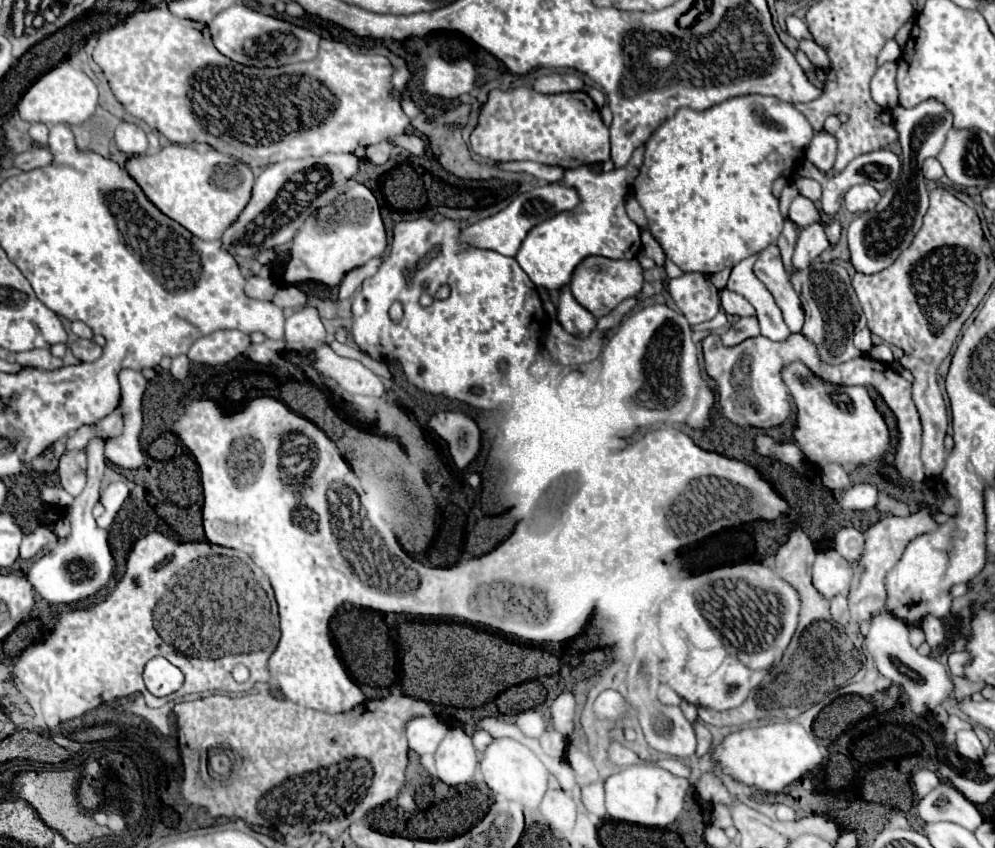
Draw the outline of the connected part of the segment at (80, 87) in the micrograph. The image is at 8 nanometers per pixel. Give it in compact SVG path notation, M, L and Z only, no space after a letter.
M60 64L46 72L18 102L20 118L26 122L42 122L42 124L84 124L98 106L98 88L96 84L78 68L68 64Z

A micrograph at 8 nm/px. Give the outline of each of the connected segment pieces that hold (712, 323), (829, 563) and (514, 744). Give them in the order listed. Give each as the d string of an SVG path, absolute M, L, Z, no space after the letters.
M720 311L716 317L694 327L694 330L713 330L726 327L728 324L726 314Z
M836 550L818 552L812 570L812 584L826 600L846 592L850 580L852 580L852 568L846 558L842 558Z
M498 738L494 744L490 744L482 756L480 768L484 774L484 782L488 784L488 788L494 794L502 794L506 798L518 800L532 808L540 804L542 796L548 790L546 766L538 760L538 756L530 748L526 748L524 744L520 744L518 740L512 740L512 738Z

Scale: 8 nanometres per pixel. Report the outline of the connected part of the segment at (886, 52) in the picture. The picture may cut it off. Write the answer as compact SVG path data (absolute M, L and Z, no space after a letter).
M888 40L886 46L882 48L882 52L878 54L878 66L882 66L884 62L894 62L900 56L900 46L894 40Z

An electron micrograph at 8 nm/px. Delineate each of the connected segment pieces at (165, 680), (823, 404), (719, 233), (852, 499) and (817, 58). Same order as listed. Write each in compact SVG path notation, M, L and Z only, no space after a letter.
M152 658L144 670L144 682L154 696L170 696L184 684L184 674L166 658Z
M802 362L786 366L782 376L798 408L794 438L812 464L866 464L886 454L890 448L890 432L864 386L828 384L814 376Z
M760 94L730 98L702 112L680 108L668 118L646 142L644 164L632 188L646 214L648 230L662 246L666 258L684 274L700 272L712 276L776 244L784 218L778 208L778 198L772 194L772 182L776 176L788 178L794 172L812 136L810 122L792 104Z
M856 484L852 486L852 496L842 496L840 506L844 510L868 512L878 502L878 488L874 484Z
M800 40L800 50L808 56L808 60L822 68L822 70L828 70L830 68L830 58L826 54L826 50L822 50L816 42L810 42L810 40Z

